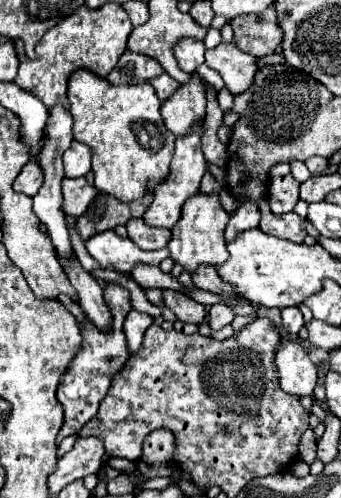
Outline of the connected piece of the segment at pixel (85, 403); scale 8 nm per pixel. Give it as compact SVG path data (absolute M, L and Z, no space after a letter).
M108 285L104 289L104 299L110 305L110 311L112 311L112 317L114 317L114 329L112 329L112 333L102 333L100 329L96 329L90 321L86 321L82 309L76 303L68 301L68 297L60 297L60 301L64 303L64 307L78 321L84 321L86 327L82 329L82 337L84 337L82 349L72 359L72 363L70 363L70 367L68 367L66 375L62 377L60 387L58 387L58 401L64 407L64 425L58 431L56 443L60 443L68 435L76 435L82 429L82 425L86 425L98 413L98 405L106 397L106 393L108 393L108 389L112 385L112 377L126 365L126 361L130 357L128 355L128 347L126 347L126 337L124 337L124 331L122 331L124 317L132 309L130 307L130 295L128 295L126 289L122 289L118 285Z

